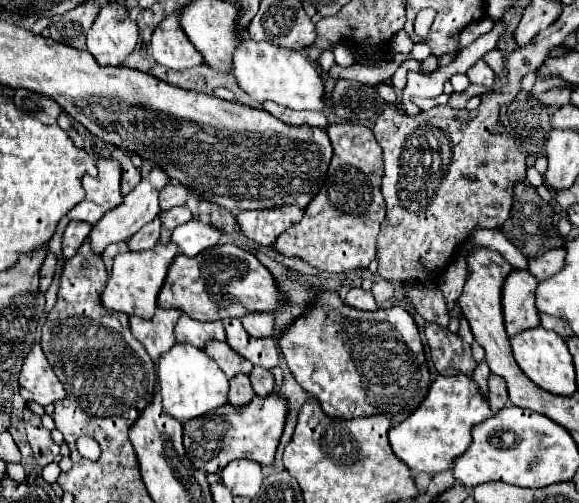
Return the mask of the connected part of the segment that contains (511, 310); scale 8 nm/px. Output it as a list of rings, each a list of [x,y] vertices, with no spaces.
[[[514,269],[502,285],[502,311],[508,335],[540,325],[540,315],[534,305],[538,279],[528,271]]]

